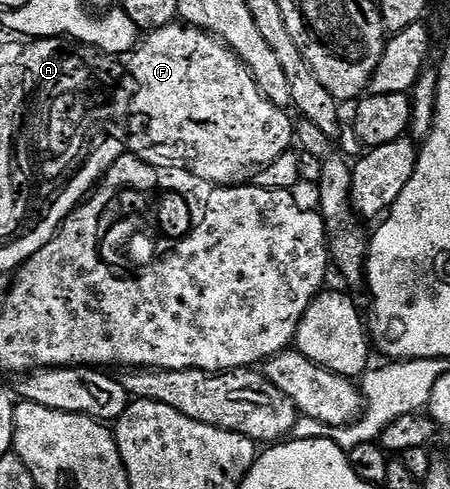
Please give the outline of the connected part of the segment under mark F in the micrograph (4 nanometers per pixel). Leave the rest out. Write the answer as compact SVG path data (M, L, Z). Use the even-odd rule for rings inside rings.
M171 24L161 26L159 30L149 31L139 41L136 49L129 55L130 74L134 77L134 82L138 87L134 90L134 135L131 133L128 138L129 153L135 154L140 160L144 160L153 166L160 168L180 168L189 170L191 179L202 182L210 182L214 186L233 186L247 181L246 178L255 168L265 168L273 164L281 154L287 153L296 142L296 122L286 115L287 111L283 107L272 104L264 95L262 89L256 84L249 68L231 53L230 47L221 38L215 38L213 34L198 30L195 26L185 24Z

